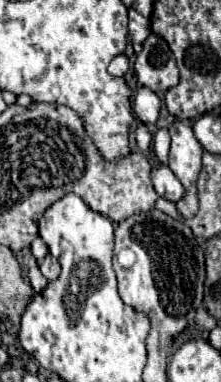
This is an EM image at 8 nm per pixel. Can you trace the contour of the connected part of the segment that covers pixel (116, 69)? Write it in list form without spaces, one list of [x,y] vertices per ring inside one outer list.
[[[117,55],[109,65],[109,73],[115,77],[123,77],[127,71],[129,71],[129,59],[125,55]]]

